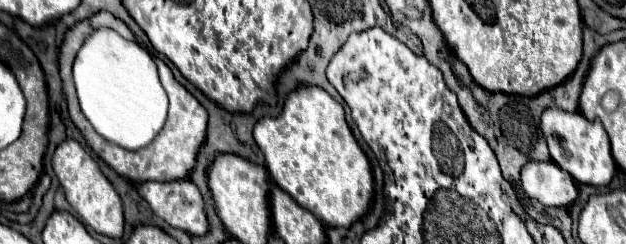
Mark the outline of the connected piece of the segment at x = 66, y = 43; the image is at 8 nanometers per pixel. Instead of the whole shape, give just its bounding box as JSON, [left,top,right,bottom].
[59,20,207,182]

